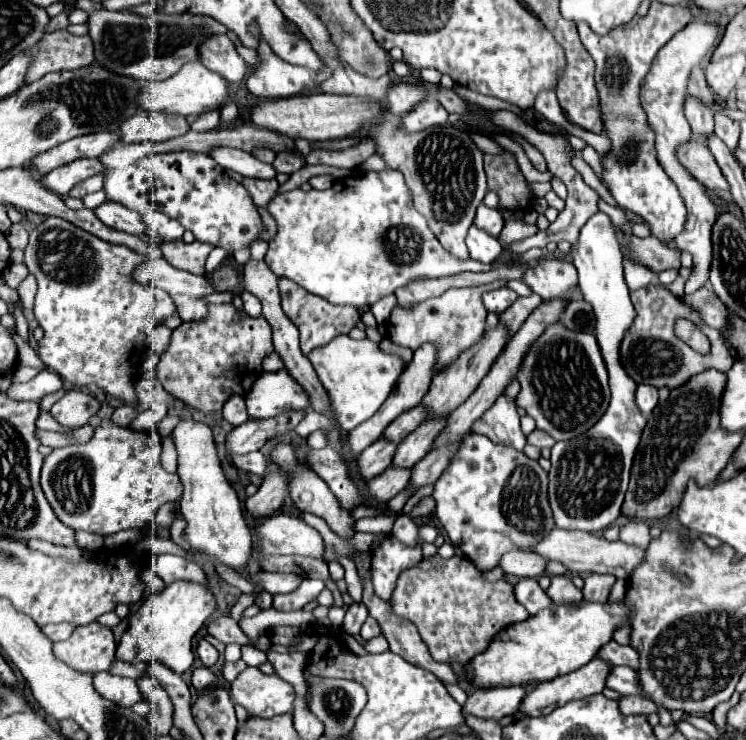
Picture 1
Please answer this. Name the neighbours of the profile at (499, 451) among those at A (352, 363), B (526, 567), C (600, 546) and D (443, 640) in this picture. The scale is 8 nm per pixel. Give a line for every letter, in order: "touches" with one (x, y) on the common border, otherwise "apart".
A: apart
B: touches (511, 550)
C: touches (542, 538)
D: touches (470, 560)

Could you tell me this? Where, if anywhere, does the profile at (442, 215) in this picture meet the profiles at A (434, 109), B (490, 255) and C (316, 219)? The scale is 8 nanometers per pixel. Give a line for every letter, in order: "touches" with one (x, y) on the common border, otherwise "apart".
A: touches (419, 130)
B: touches (466, 243)
C: touches (424, 216)

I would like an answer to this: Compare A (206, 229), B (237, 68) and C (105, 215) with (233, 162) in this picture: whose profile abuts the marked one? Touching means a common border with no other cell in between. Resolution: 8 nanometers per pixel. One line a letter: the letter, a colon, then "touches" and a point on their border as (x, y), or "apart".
A: touches (216, 161)
B: apart
C: apart

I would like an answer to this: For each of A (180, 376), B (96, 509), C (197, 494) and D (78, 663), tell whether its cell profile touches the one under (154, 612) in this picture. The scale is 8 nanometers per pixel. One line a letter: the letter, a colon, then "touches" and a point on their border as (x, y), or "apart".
A: apart
B: apart
C: apart
D: touches (115, 651)

